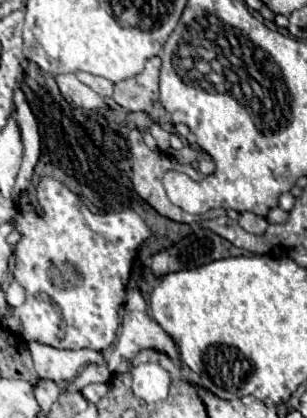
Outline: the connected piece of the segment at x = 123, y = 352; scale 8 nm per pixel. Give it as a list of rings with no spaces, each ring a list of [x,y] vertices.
[[[127,289],[125,295],[125,309],[129,315],[123,319],[123,331],[117,339],[117,345],[107,361],[111,373],[127,373],[131,367],[131,359],[141,351],[141,349],[157,349],[165,351],[169,357],[177,357],[175,343],[163,329],[147,315],[147,301],[143,299],[139,289]]]

